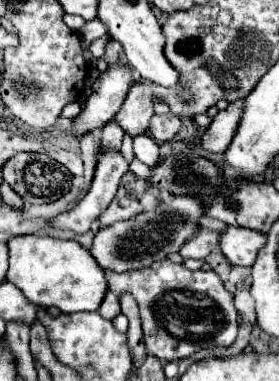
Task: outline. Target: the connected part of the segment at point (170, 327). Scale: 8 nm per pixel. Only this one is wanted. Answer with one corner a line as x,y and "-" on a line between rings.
170,260
156,262
154,266
150,266
150,270
134,270
130,274
110,274
110,270
104,272
106,272
110,292
116,298
120,298
122,294
132,294
134,300
138,302
146,354
156,356
160,362
182,360
202,348
228,348
234,344
238,334
238,312
234,308
234,296
224,288
216,272
188,270
186,266
174,264

